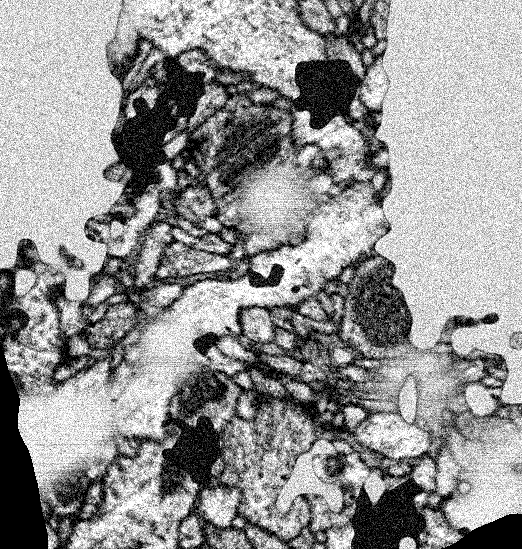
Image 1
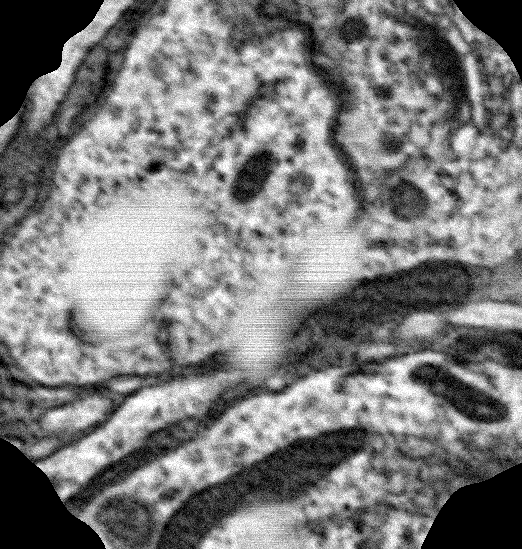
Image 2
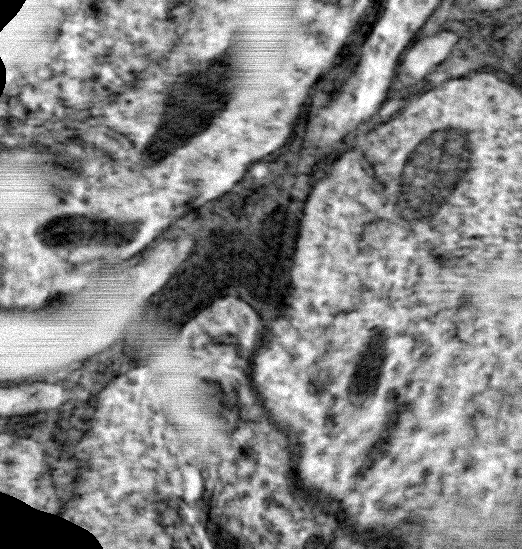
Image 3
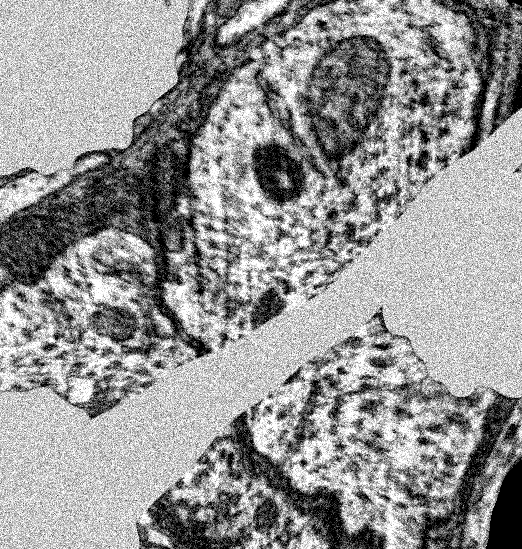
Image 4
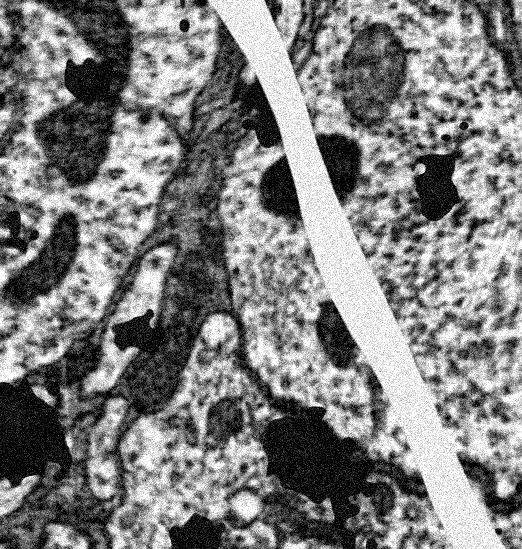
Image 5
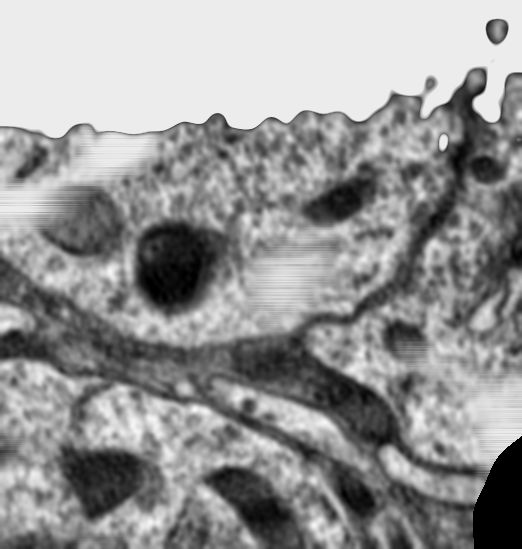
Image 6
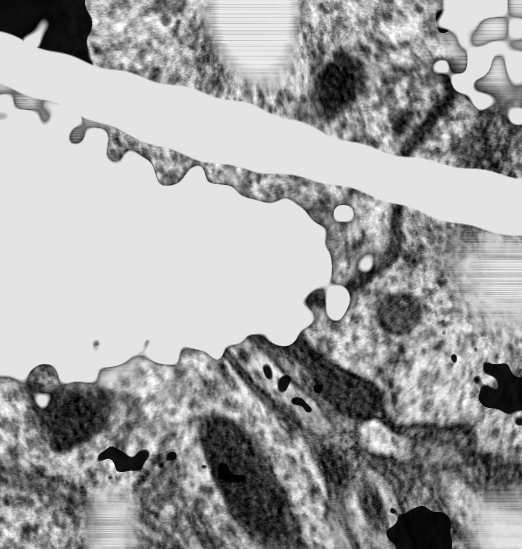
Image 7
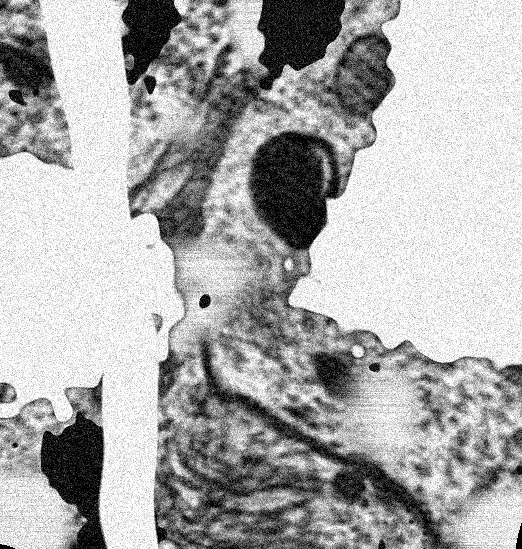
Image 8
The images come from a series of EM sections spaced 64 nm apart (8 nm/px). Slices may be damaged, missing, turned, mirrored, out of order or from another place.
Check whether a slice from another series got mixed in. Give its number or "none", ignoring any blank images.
1

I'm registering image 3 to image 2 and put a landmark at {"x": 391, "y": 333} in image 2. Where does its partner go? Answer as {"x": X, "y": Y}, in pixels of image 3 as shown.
{"x": 175, "y": 250}

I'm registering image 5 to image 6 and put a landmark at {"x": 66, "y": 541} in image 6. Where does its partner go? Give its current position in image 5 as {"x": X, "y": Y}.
{"x": 11, "y": 100}

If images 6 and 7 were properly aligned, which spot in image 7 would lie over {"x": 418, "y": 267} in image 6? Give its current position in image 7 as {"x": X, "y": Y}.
{"x": 398, "y": 231}

